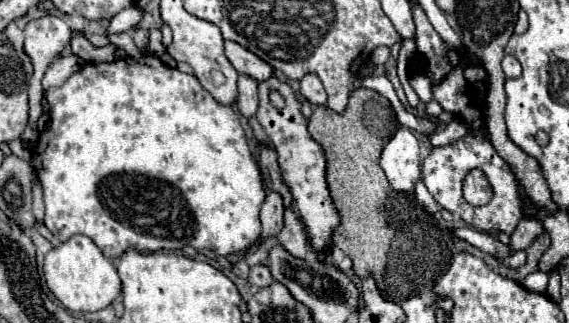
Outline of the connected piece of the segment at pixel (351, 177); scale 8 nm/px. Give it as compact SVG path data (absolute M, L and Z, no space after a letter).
M358 87L350 93L344 113L334 113L332 109L318 105L308 119L312 139L316 139L316 143L324 149L328 189L342 219L342 225L332 231L332 243L352 259L354 273L362 279L370 275L386 301L402 303L426 289L434 289L438 277L446 273L452 257L460 251L470 251L472 255L486 259L490 269L518 283L528 273L538 271L538 259L551 243L546 233L525 250L527 258L524 267L510 269L504 261L470 247L468 243L456 239L448 229L440 227L415 197L408 193L396 193L390 187L378 165L378 153L394 135L396 127L398 121L390 101L366 87Z

